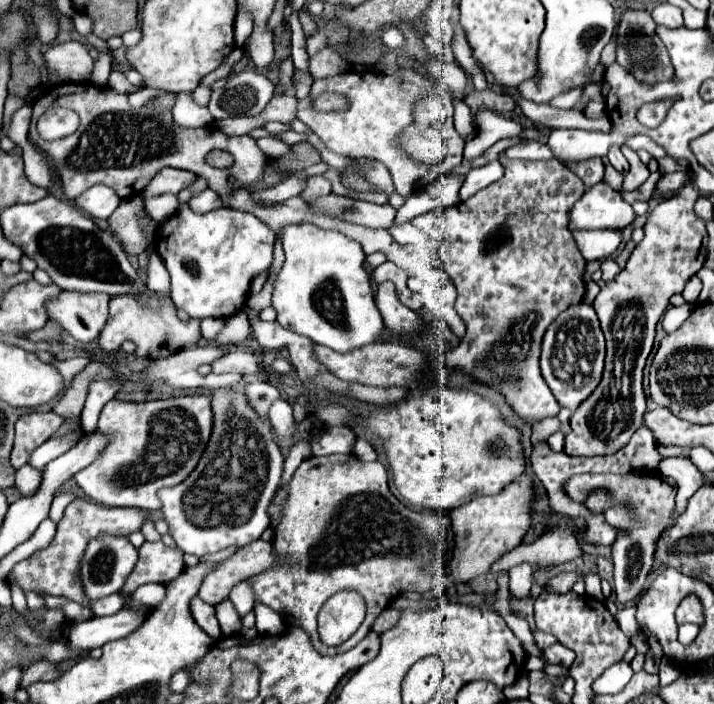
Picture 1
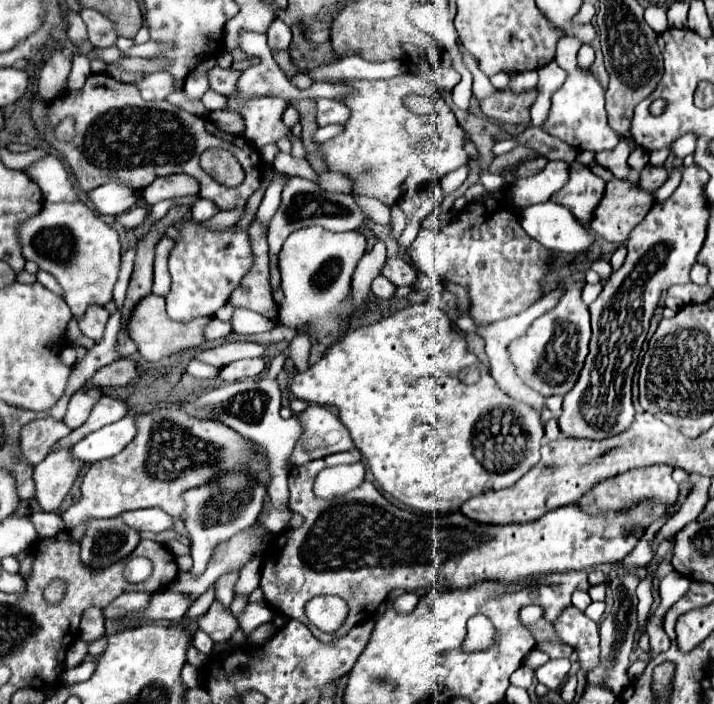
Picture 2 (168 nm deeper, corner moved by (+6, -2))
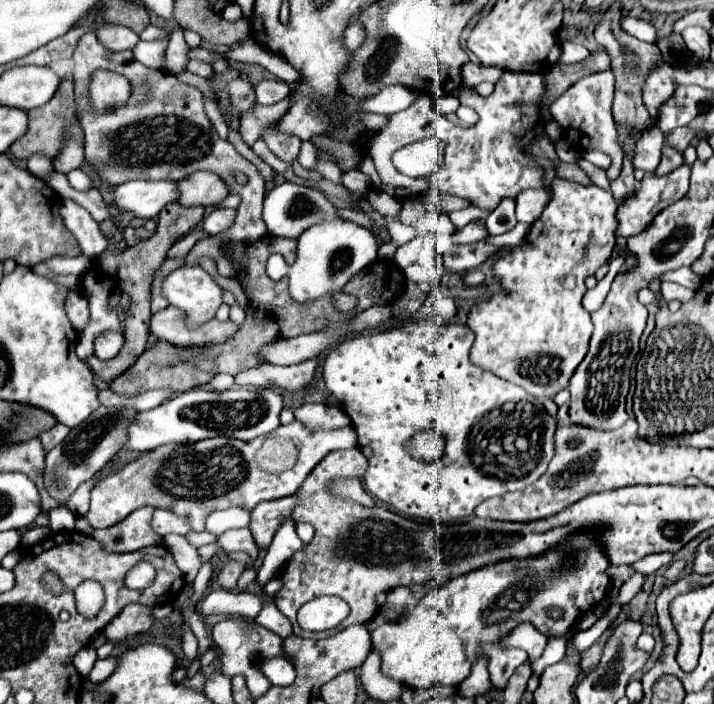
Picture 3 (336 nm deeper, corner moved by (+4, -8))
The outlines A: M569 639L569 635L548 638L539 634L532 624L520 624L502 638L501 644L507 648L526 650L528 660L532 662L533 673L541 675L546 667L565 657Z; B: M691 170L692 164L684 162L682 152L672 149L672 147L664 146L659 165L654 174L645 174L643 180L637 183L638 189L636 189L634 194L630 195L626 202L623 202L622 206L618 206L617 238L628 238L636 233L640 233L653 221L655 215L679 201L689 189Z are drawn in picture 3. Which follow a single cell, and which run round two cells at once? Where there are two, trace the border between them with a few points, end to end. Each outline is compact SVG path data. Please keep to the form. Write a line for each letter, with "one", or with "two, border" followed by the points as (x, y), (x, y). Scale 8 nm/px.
A: two, border (548, 638), (540, 655), (531, 661)
B: two, border (683, 161), (666, 174), (654, 174)

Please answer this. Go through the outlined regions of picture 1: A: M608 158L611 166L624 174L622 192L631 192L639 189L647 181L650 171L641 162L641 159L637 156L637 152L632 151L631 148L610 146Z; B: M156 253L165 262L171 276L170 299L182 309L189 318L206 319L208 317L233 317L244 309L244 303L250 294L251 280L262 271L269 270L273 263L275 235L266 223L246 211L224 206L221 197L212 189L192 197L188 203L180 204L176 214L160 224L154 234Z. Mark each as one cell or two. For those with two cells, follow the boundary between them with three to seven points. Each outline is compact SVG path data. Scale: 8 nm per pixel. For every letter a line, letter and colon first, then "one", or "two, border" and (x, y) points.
A: two, border (622, 148), (622, 154), (628, 163), (626, 174)
B: two, border (188, 203), (188, 206), (198, 213), (209, 212), (223, 206)

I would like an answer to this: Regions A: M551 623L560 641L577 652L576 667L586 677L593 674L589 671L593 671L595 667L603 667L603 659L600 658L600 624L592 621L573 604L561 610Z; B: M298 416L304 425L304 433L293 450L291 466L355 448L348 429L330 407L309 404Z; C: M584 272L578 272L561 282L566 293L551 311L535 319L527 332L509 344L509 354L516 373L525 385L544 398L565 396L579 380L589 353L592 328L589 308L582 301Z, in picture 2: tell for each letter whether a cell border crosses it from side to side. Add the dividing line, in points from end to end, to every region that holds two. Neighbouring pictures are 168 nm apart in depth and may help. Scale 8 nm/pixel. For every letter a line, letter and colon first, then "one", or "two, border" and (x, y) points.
A: one
B: one
C: one

